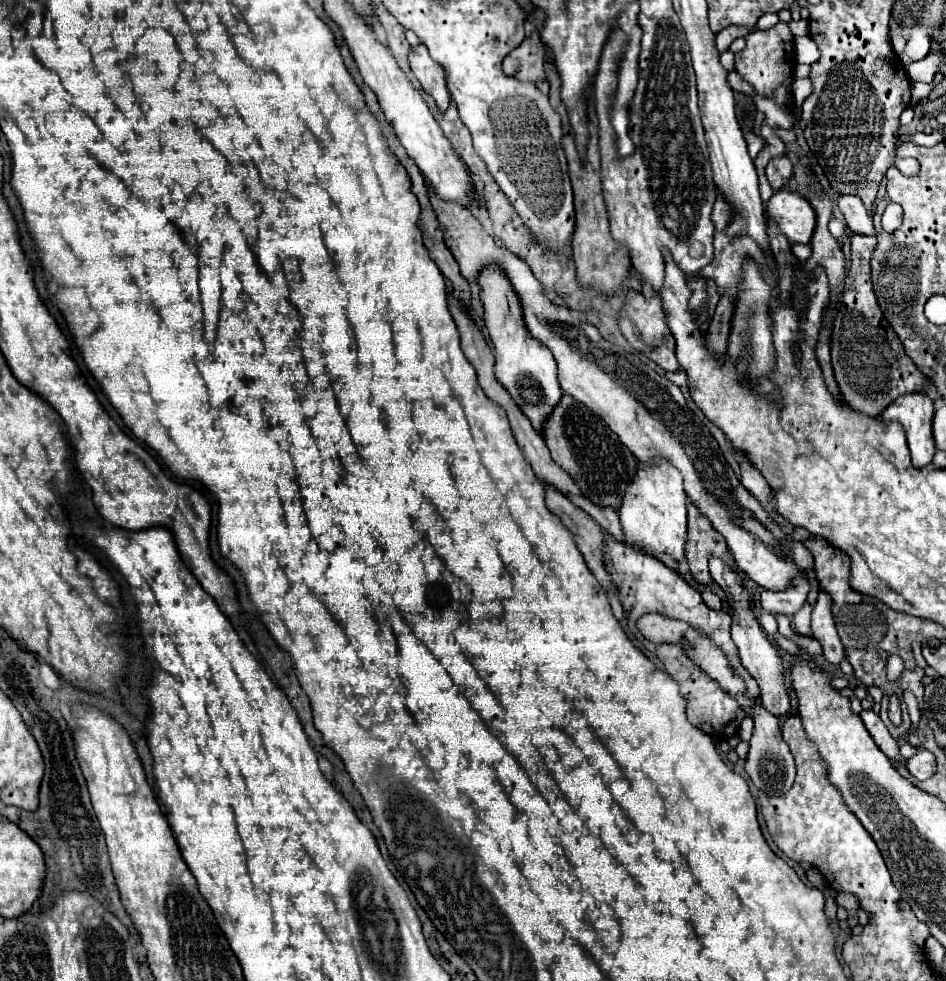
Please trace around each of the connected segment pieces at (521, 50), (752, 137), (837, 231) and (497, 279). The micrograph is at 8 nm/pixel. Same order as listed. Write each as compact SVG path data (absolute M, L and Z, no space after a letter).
M533 32L503 60L503 72L521 82L547 80L545 74L545 48L539 34Z
M753 132L745 134L744 138L747 142L749 156L752 158L752 160L755 160L764 146L764 140Z
M833 218L833 220L829 222L829 232L831 232L833 238L837 238L837 240L841 242L841 240L847 236L847 226L845 226L845 222Z
M487 268L479 276L481 286L481 302L485 308L485 326L495 344L495 378L503 384L503 388L511 394L519 410L531 420L531 426L543 434L543 426L549 420L551 412L559 404L563 390L557 384L557 366L553 362L553 354L535 342L523 324L519 298L509 286L509 280L503 276L499 268Z

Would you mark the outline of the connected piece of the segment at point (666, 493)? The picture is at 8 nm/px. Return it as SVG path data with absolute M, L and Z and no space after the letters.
M657 462L655 466L641 464L633 478L633 486L629 486L623 498L619 518L625 536L623 544L629 544L631 548L637 548L653 558L657 558L657 554L669 554L677 564L685 560L687 496L681 474L677 474L669 462Z

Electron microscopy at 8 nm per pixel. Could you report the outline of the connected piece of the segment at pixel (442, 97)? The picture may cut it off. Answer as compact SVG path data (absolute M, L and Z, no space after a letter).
M423 44L411 48L411 54L409 54L409 64L411 64L411 70L413 74L417 76L417 80L421 82L421 88L433 96L437 108L441 112L447 110L449 106L449 92L447 92L447 86L445 86L445 72L443 72L443 66L437 64L427 48Z

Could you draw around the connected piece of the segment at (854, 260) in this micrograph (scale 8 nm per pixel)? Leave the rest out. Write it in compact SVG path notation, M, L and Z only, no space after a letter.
M851 236L851 268L845 278L839 306L835 308L831 336L831 360L843 402L855 412L873 418L877 418L901 394L923 392L929 382L929 378L925 378L925 374L921 374L921 370L917 370L913 360L905 354L901 340L897 340L895 330L889 326L877 304L869 268L875 246L877 240L873 236Z

